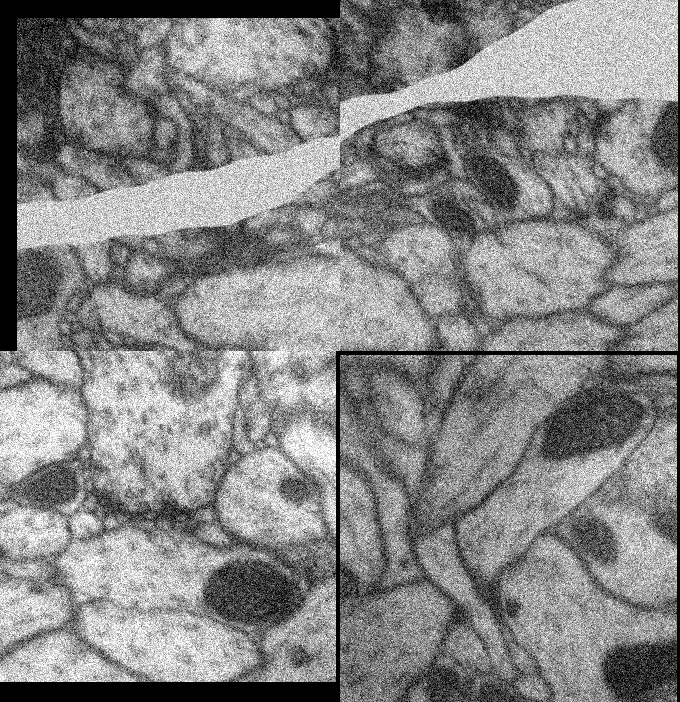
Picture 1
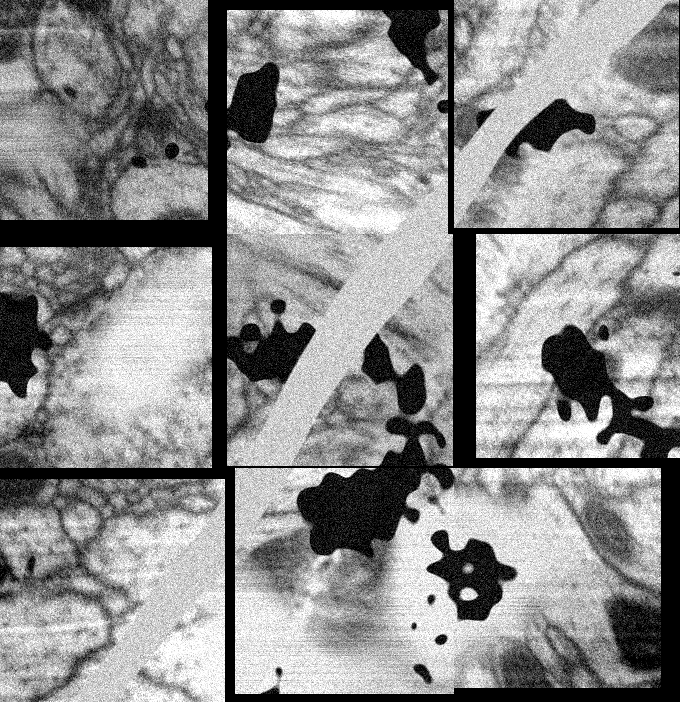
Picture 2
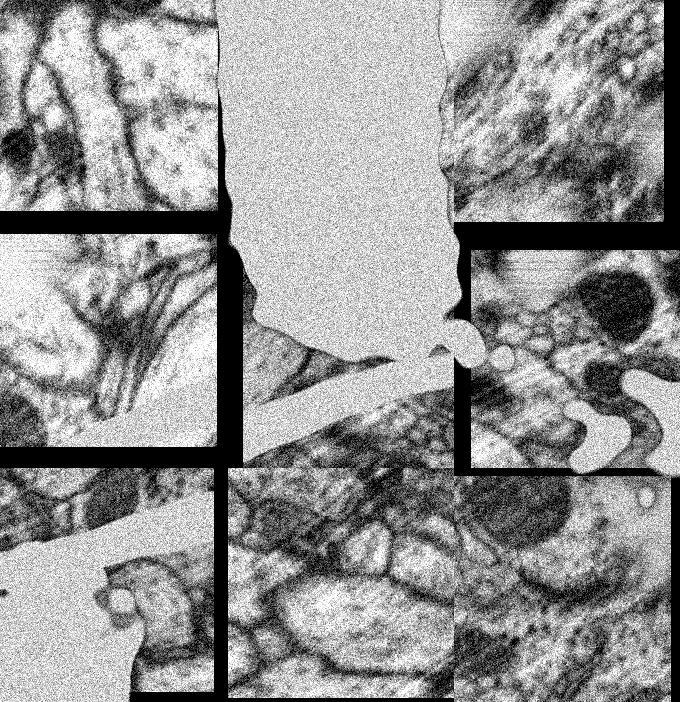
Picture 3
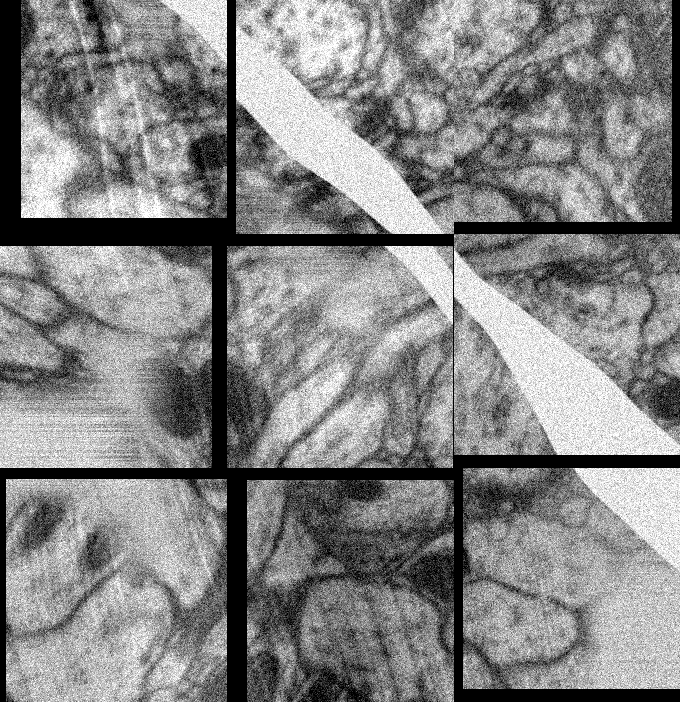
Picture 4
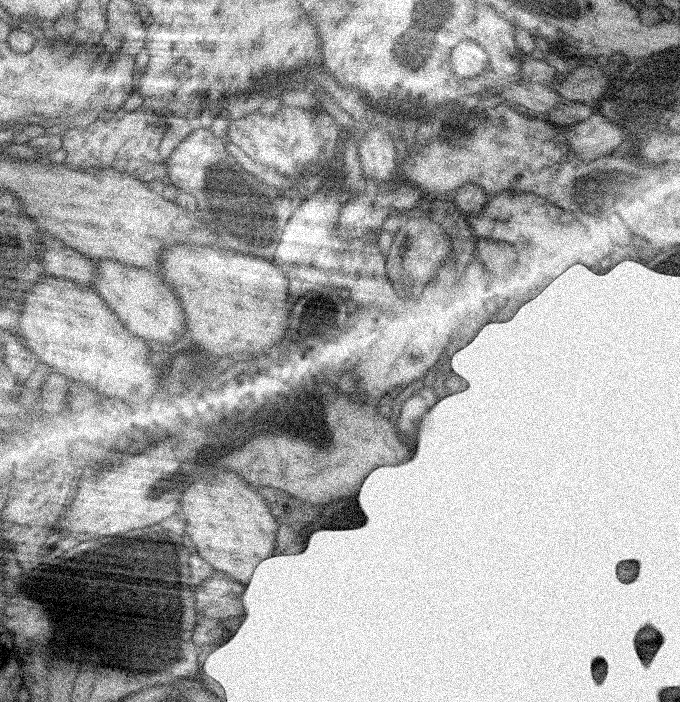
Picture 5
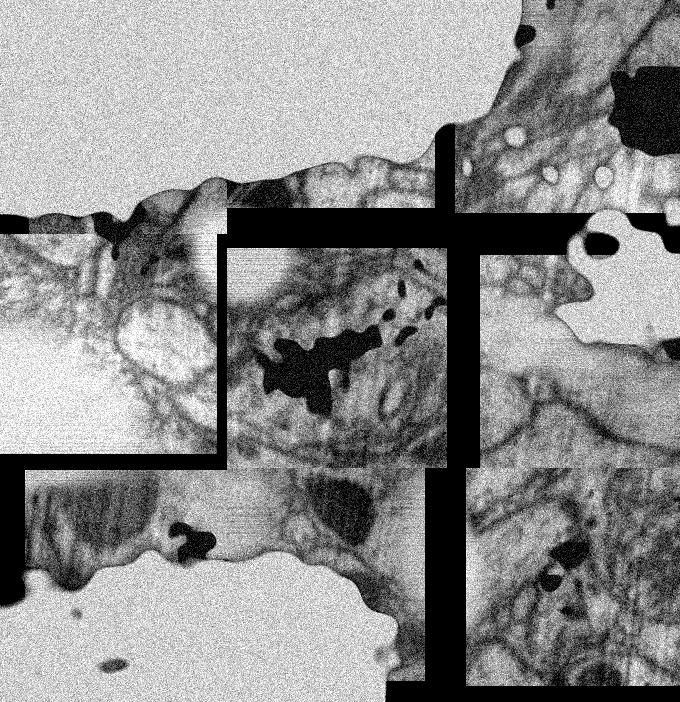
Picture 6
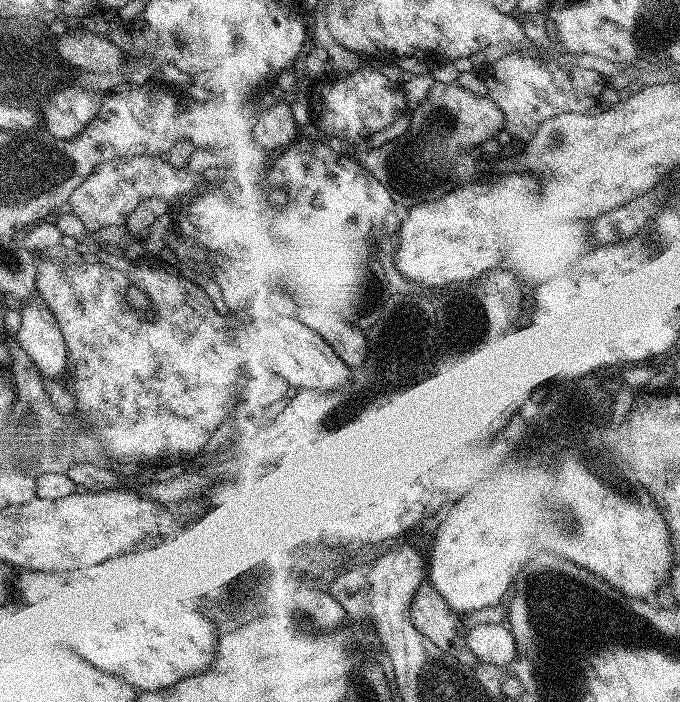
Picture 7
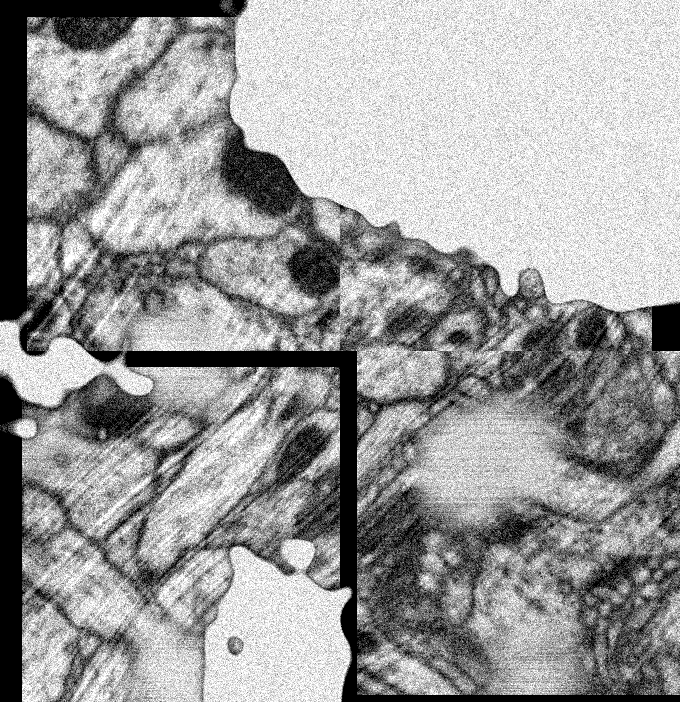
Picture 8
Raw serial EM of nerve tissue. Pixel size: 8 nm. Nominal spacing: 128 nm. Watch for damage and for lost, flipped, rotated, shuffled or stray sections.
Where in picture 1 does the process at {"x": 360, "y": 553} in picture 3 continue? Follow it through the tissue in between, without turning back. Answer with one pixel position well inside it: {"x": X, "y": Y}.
{"x": 84, "y": 525}

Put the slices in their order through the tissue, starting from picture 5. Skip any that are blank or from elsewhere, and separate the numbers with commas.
5, 7, 4, 1, 2, 8, 6, 3

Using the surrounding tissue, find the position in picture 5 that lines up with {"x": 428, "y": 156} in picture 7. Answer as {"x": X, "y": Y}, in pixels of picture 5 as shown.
{"x": 230, "y": 204}

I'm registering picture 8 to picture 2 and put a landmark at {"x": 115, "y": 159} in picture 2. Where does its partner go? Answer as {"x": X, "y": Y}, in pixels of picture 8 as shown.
{"x": 535, "y": 512}

